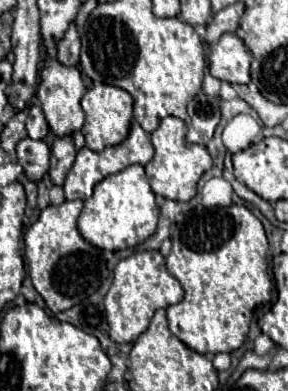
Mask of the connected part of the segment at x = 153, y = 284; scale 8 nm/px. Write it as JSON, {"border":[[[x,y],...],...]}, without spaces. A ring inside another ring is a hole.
{"border":[[[157,250],[135,252],[129,258],[121,260],[115,266],[111,288],[105,296],[105,314],[109,322],[109,336],[119,344],[133,344],[149,326],[151,316],[159,308],[167,308],[171,304],[181,302],[183,288],[181,284],[167,272],[165,258]]]}

